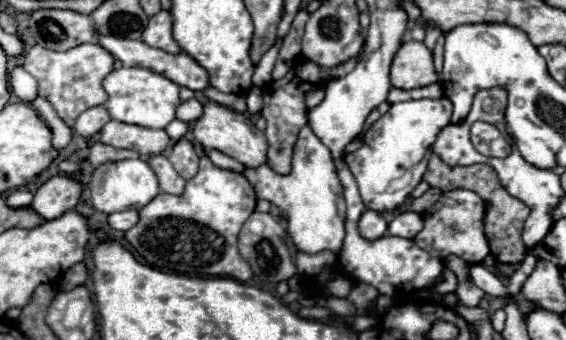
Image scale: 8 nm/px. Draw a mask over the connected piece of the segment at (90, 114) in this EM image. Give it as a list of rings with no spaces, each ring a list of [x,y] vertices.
[[[94,106],[94,108],[88,108],[86,112],[82,112],[76,122],[74,122],[74,130],[84,136],[84,138],[92,138],[96,136],[102,126],[110,120],[110,114],[104,106]]]

